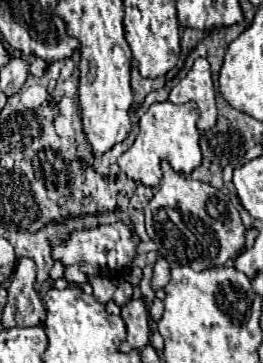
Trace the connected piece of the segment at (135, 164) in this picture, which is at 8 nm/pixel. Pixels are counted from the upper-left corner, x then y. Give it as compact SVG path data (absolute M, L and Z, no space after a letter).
M166 100L152 104L140 118L140 132L134 144L118 158L122 172L126 172L128 178L142 182L146 186L158 186L158 182L162 180L160 162L168 160L178 174L190 174L194 168L202 164L200 132L196 128L198 118L200 118L200 110L194 102L172 104L170 100Z

